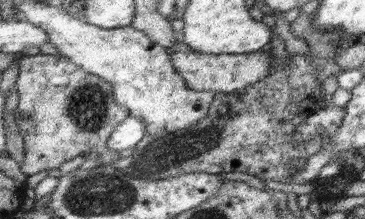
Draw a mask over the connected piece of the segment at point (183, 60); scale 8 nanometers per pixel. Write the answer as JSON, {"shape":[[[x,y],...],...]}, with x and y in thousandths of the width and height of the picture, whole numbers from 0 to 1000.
{"shape":[[[496,187],[474,192],[460,242],[474,265],[477,311],[488,338],[507,356],[510,384],[521,406],[537,420],[564,420],[573,411],[586,429],[595,420],[663,416],[666,402],[682,402],[693,384],[726,365],[737,329],[742,279],[732,242],[690,242],[690,247],[556,247],[523,224],[518,205],[496,201]]]}

